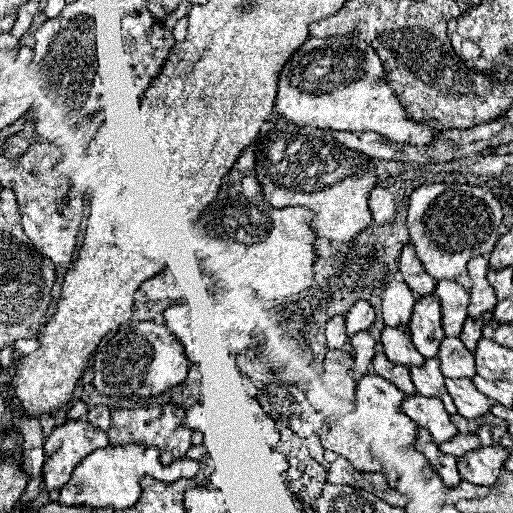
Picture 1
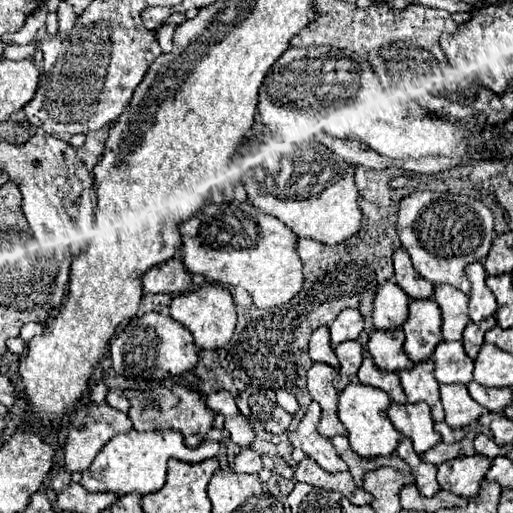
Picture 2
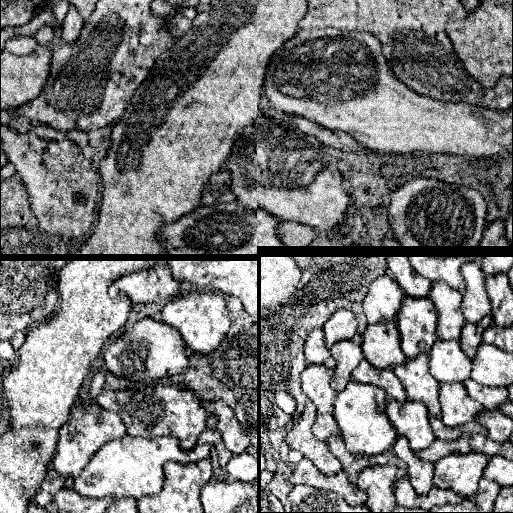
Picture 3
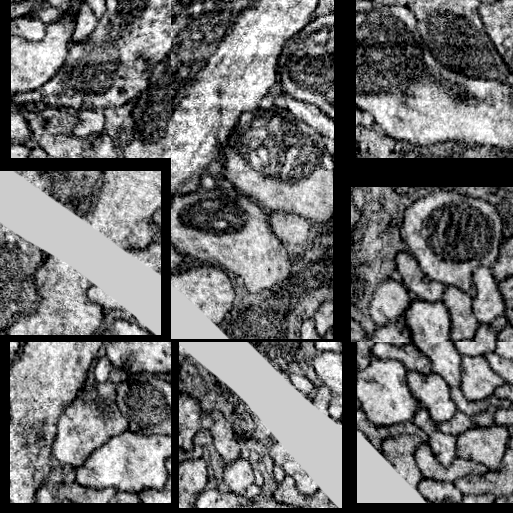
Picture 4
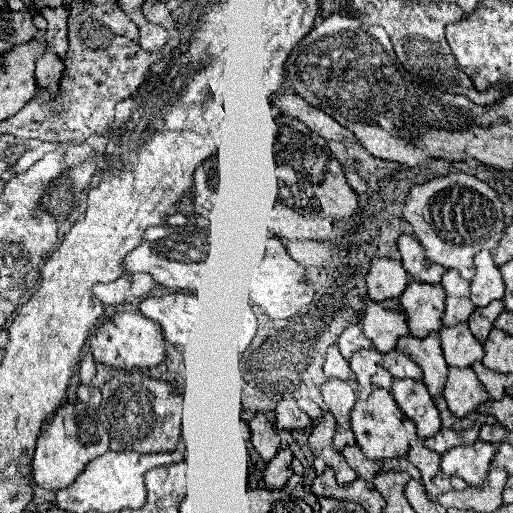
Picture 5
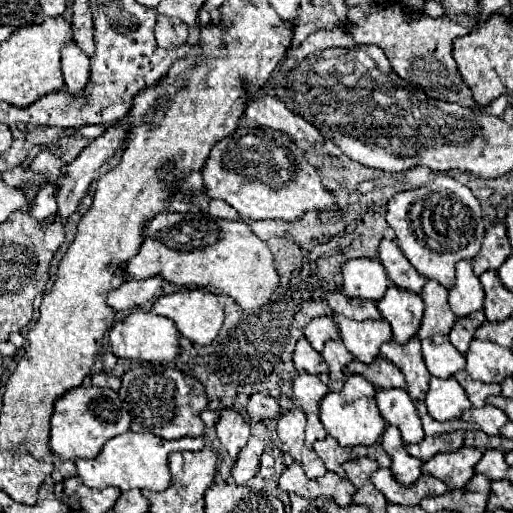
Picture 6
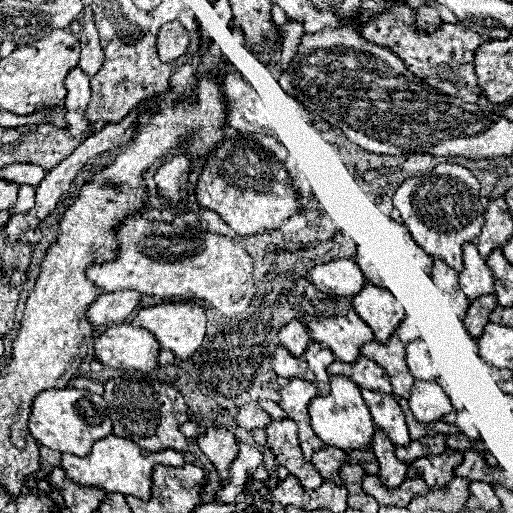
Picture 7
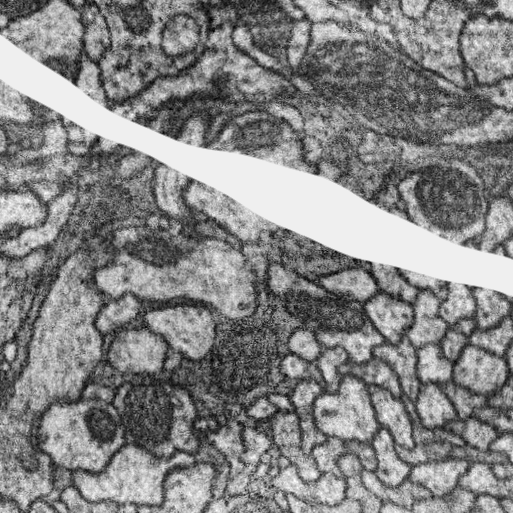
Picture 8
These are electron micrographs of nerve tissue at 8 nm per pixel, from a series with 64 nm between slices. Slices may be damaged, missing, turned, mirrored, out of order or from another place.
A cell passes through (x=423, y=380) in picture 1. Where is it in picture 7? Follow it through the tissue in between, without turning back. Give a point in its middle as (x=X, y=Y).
(x=391, y=357)

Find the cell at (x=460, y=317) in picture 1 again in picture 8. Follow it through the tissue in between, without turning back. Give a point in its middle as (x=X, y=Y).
(x=429, y=329)

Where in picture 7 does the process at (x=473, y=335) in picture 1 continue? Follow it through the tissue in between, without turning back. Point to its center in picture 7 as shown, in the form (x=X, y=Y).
(x=478, y=317)

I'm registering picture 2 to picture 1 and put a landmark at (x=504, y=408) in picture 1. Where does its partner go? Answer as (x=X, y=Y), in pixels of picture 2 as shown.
(x=495, y=418)

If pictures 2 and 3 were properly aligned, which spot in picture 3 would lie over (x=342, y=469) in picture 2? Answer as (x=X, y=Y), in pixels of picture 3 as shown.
(x=340, y=469)

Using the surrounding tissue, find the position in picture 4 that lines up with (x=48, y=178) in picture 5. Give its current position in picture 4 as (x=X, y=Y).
(x=81, y=142)

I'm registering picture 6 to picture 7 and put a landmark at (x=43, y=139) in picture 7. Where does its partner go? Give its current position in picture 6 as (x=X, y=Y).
(x=52, y=137)

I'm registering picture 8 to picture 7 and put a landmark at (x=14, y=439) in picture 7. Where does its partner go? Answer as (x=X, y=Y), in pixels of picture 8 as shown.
(x=23, y=461)

